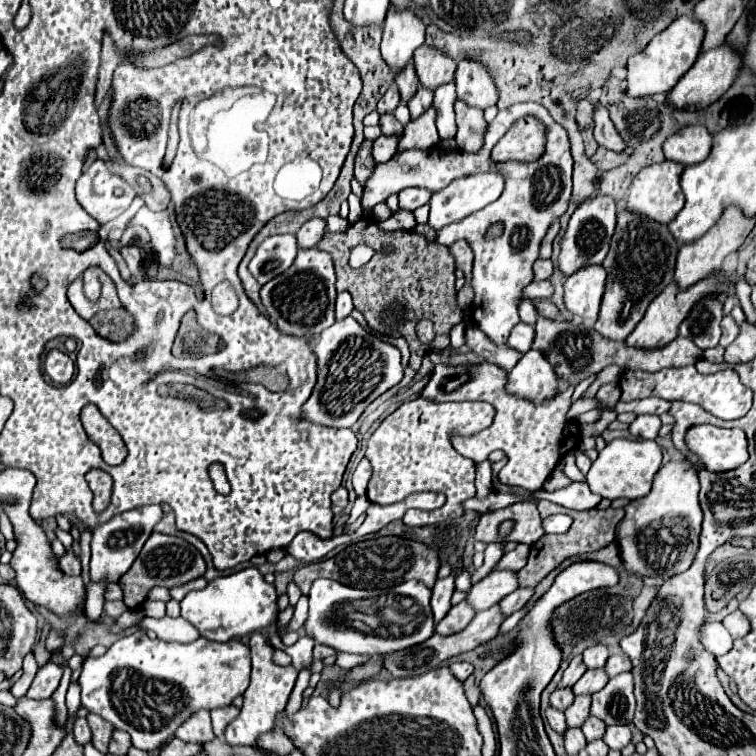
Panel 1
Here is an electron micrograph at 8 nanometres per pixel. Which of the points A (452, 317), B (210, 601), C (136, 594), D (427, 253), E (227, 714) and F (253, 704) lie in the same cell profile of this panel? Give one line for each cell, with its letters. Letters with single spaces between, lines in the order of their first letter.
A D
B
C
E
F

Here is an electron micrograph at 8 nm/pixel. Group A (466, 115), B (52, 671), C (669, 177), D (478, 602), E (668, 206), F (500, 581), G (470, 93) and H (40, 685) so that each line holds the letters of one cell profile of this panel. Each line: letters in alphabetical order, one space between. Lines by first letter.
A
B H
C E
D F
G

